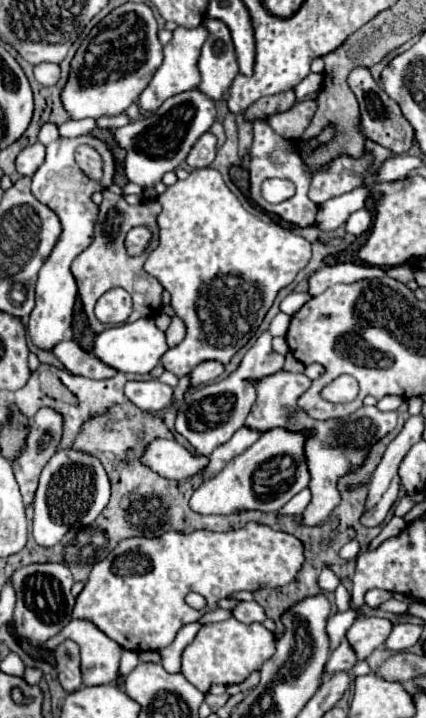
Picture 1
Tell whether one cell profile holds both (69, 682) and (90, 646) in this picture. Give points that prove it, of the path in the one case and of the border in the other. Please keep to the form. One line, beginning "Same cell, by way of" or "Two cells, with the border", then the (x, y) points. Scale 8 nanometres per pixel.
Two cells, with the border (55, 652), (56, 647), (63, 640), (66, 639), (74, 640), (80, 646), (80, 669), (82, 670), (84, 685)

